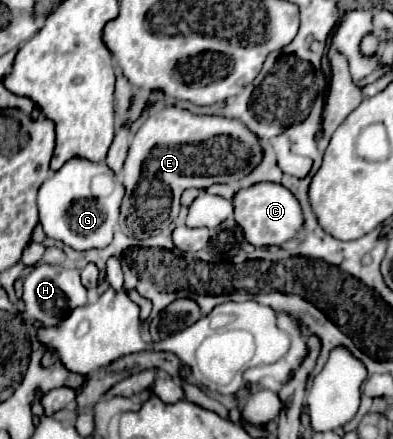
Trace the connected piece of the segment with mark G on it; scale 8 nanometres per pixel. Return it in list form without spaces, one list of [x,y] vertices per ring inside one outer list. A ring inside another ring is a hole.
[[[73,158],[59,172],[53,172],[39,188],[39,222],[49,238],[61,240],[73,250],[107,248],[113,240],[113,230],[117,226],[123,196],[125,186],[117,182],[113,170],[105,162],[97,164]],[[97,178],[105,178],[101,180],[103,188],[99,188]]]

